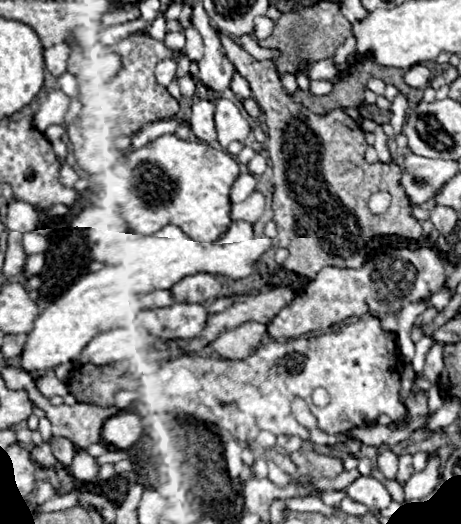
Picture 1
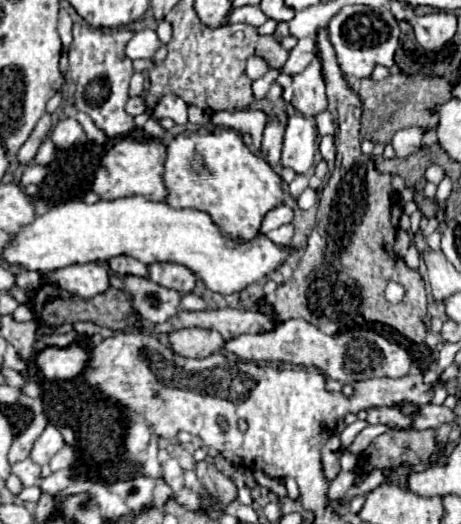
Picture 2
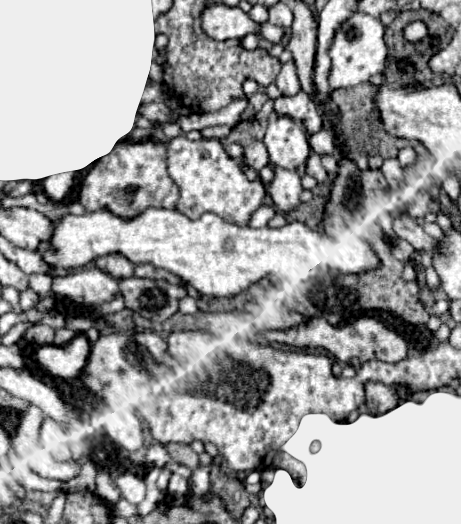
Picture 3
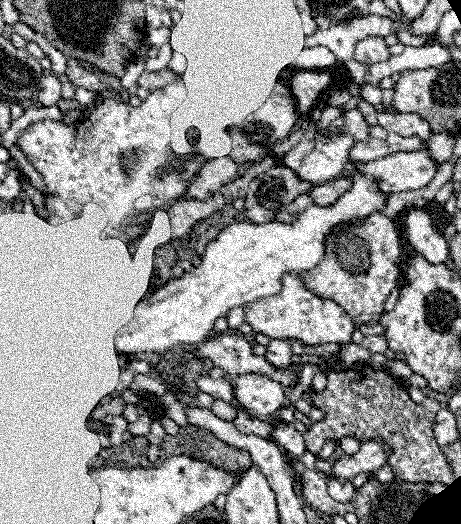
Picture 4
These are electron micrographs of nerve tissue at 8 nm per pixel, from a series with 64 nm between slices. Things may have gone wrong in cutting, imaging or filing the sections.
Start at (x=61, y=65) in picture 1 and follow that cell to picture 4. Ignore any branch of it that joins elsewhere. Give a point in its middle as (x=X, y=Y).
(x=445, y=431)

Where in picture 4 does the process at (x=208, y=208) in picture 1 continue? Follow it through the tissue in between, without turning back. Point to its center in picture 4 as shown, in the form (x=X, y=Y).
(x=295, y=314)

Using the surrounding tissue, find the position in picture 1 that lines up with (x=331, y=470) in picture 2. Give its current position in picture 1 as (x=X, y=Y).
(x=420, y=398)

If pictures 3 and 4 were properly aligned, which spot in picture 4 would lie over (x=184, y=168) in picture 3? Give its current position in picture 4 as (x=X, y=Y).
(x=325, y=311)

